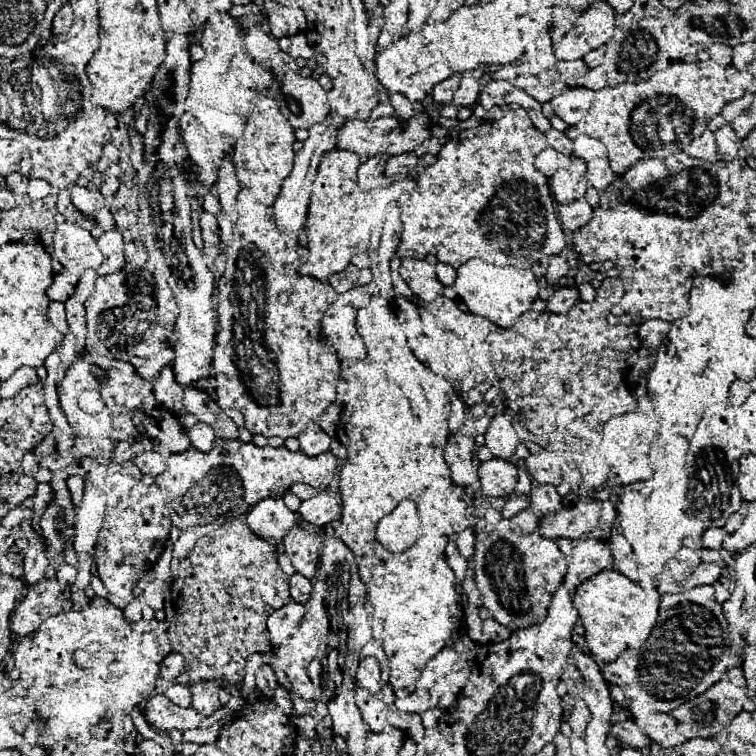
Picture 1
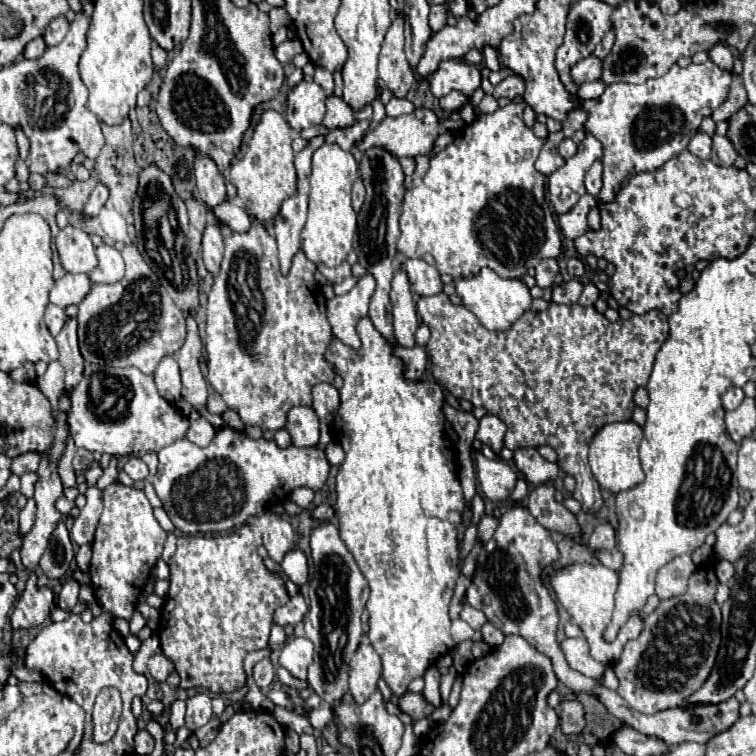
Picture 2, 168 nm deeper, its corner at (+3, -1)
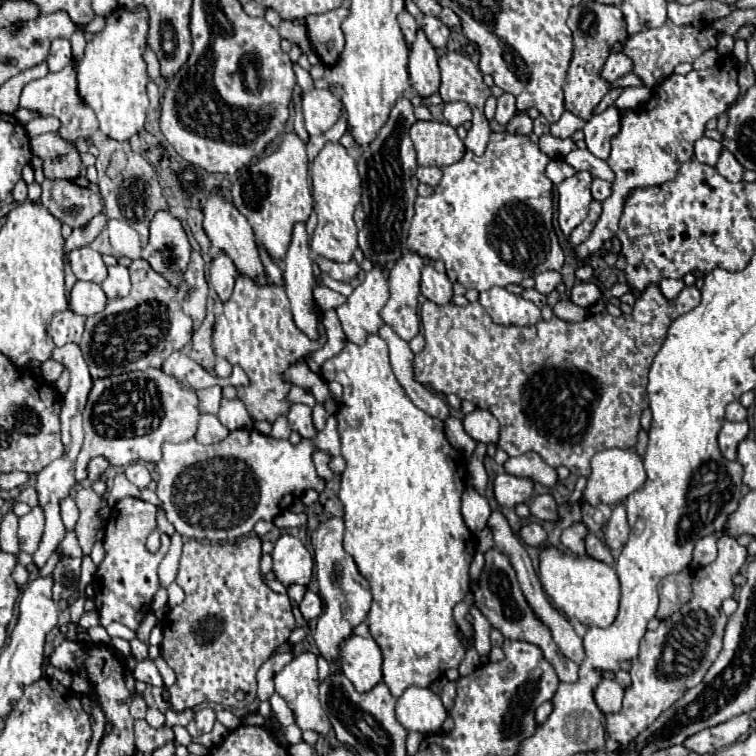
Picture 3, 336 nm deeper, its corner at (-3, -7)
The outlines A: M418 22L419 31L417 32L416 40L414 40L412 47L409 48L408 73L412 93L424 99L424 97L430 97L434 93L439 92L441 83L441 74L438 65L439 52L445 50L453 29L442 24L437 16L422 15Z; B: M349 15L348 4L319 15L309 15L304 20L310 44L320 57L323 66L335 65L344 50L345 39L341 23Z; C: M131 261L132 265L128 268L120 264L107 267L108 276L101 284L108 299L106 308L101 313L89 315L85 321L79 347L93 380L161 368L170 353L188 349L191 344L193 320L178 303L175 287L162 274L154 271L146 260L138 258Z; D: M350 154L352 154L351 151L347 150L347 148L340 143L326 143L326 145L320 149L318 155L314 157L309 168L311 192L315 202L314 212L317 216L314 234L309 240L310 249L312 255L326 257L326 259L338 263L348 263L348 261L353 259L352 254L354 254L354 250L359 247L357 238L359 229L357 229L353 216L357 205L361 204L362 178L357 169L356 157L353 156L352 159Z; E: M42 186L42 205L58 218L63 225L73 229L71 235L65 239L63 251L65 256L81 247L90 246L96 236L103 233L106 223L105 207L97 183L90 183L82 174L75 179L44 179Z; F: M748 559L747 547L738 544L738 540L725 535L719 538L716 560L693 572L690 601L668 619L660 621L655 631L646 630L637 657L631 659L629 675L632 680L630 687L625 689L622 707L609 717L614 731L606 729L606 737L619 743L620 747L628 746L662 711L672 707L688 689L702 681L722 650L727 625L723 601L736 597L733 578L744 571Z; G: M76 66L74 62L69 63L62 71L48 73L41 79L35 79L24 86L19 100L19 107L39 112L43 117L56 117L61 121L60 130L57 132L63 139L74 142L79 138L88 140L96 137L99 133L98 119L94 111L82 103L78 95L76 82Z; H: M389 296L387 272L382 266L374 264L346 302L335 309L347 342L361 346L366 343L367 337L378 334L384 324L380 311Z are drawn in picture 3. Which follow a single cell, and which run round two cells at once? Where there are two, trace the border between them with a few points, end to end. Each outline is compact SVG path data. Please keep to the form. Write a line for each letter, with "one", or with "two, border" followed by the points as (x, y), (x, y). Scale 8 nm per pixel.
A: two, border (419, 29), (427, 40), (438, 52)
B: one
C: two, border (128, 268), (130, 279), (129, 292), (125, 296), (108, 300)
D: one
E: two, border (104, 212), (99, 212), (85, 225), (73, 229)
F: one
G: one
H: one

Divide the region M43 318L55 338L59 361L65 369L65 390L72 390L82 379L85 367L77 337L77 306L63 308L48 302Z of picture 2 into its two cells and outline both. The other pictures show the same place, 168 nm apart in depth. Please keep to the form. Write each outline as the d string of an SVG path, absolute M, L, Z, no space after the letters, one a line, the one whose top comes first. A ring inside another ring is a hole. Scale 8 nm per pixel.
M48 302L48 305L43 315L45 325L48 326L50 334L56 338L56 335L62 330L62 326L66 324L67 315L65 315L65 308L53 305Z
M77 306L65 307L67 321L62 330L56 335L55 341L59 351L59 361L65 369L65 390L72 388L80 382L83 377L85 359L79 349L77 337Z

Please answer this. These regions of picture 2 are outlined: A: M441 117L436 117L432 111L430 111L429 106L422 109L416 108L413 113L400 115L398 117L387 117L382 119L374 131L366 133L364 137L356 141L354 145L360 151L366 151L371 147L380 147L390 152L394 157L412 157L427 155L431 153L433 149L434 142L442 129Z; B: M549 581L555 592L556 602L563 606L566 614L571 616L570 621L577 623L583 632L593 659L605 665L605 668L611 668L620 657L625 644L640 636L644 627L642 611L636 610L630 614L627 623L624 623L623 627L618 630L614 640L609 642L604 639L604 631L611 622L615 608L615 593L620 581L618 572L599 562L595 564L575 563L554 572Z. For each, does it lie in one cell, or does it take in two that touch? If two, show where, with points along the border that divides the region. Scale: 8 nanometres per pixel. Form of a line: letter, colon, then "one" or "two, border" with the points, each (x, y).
A: one
B: one

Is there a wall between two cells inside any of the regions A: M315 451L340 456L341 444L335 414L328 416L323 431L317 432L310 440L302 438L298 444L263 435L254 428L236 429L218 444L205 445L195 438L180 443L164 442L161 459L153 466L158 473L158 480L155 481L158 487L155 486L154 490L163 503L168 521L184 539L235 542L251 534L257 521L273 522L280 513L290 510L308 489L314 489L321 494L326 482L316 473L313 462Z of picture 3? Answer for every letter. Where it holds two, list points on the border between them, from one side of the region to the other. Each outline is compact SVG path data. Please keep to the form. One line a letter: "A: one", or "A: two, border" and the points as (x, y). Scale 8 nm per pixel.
A: one

